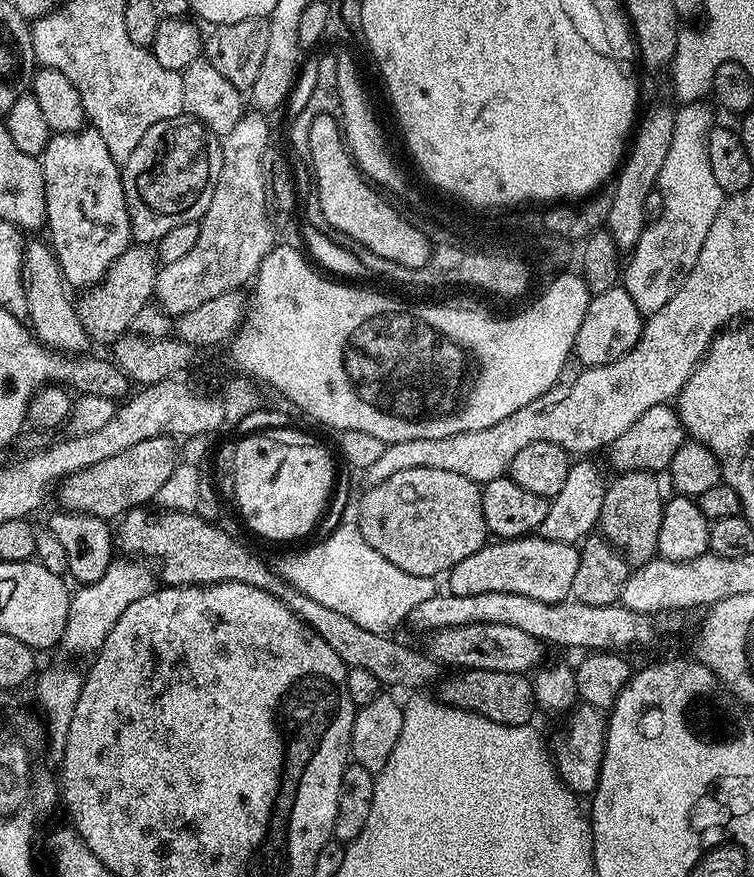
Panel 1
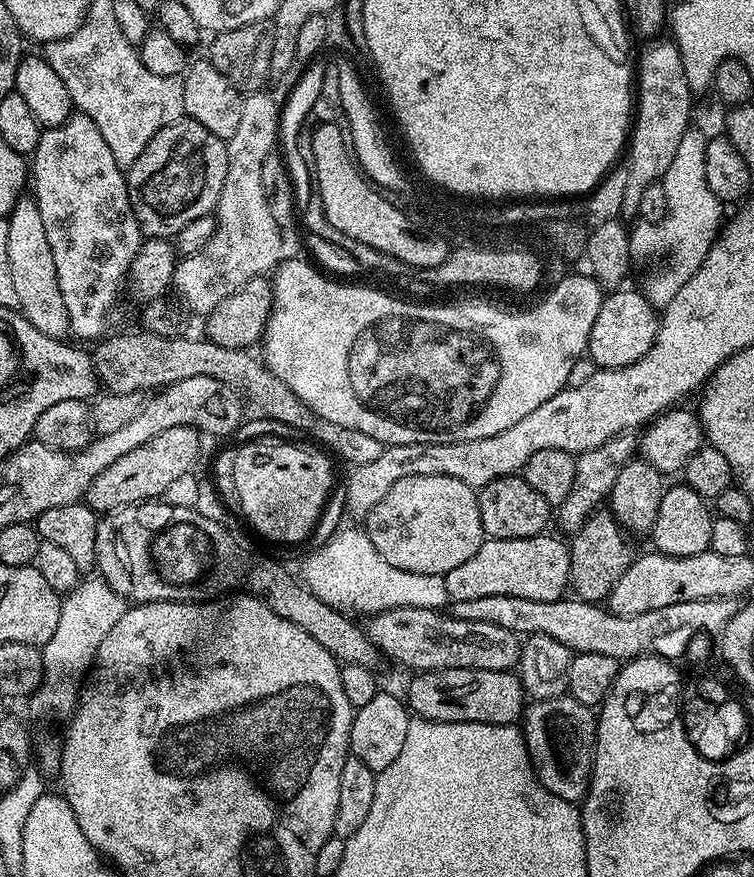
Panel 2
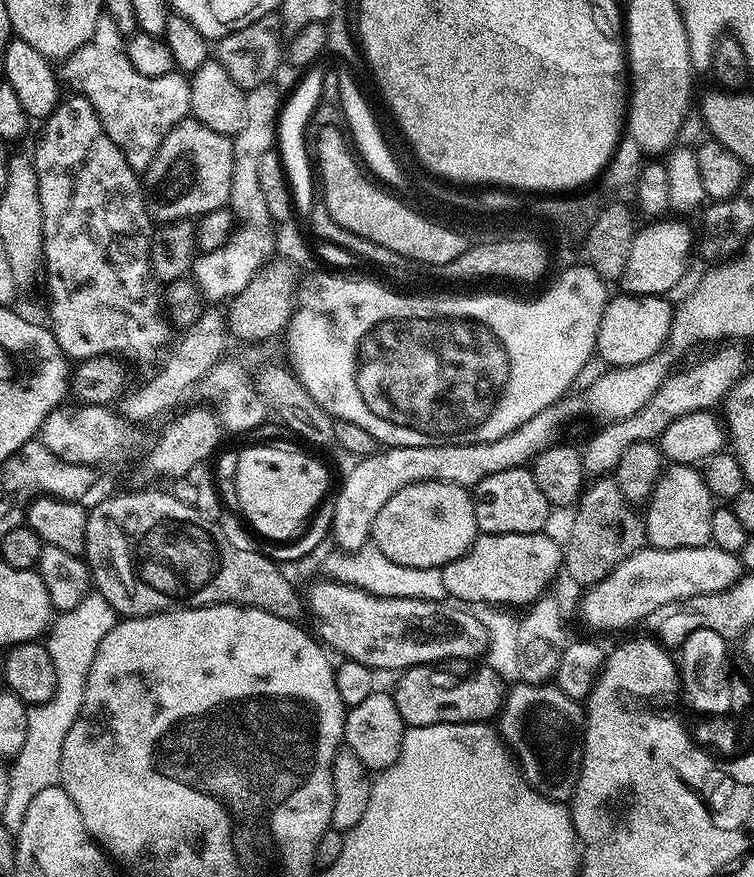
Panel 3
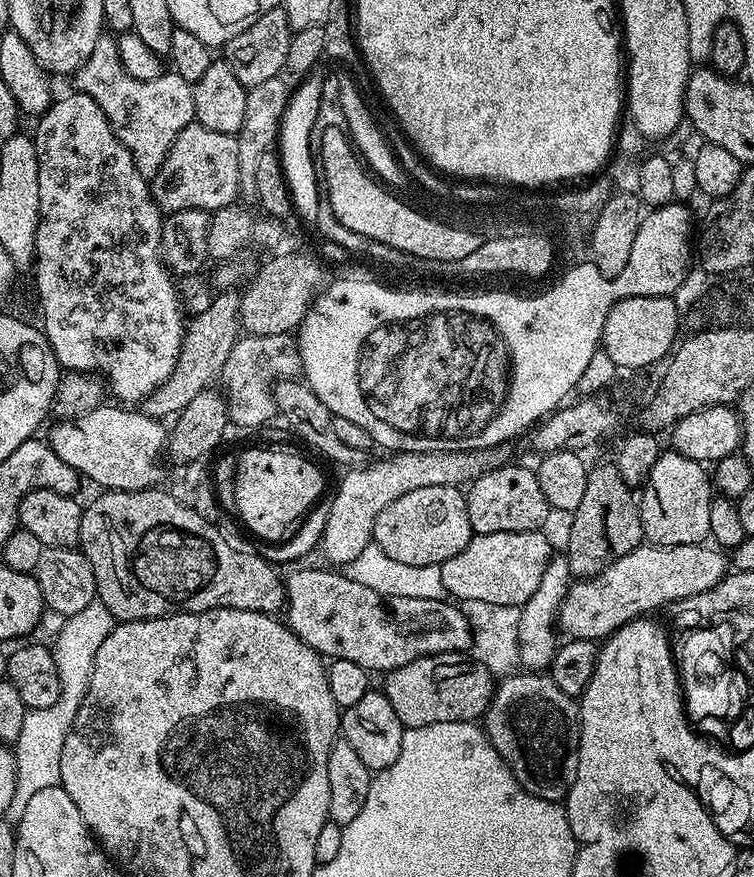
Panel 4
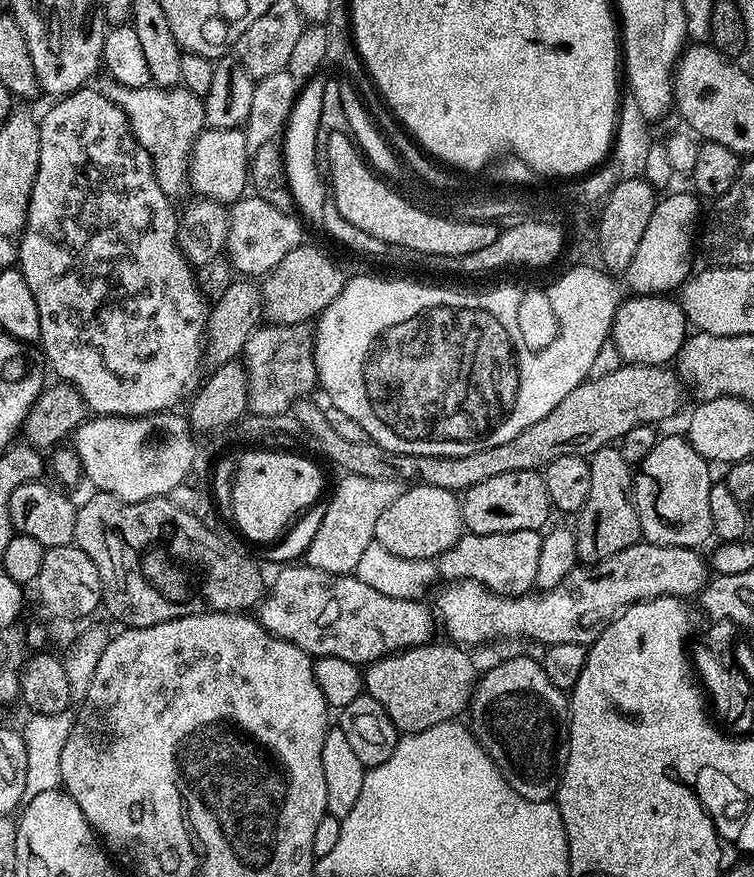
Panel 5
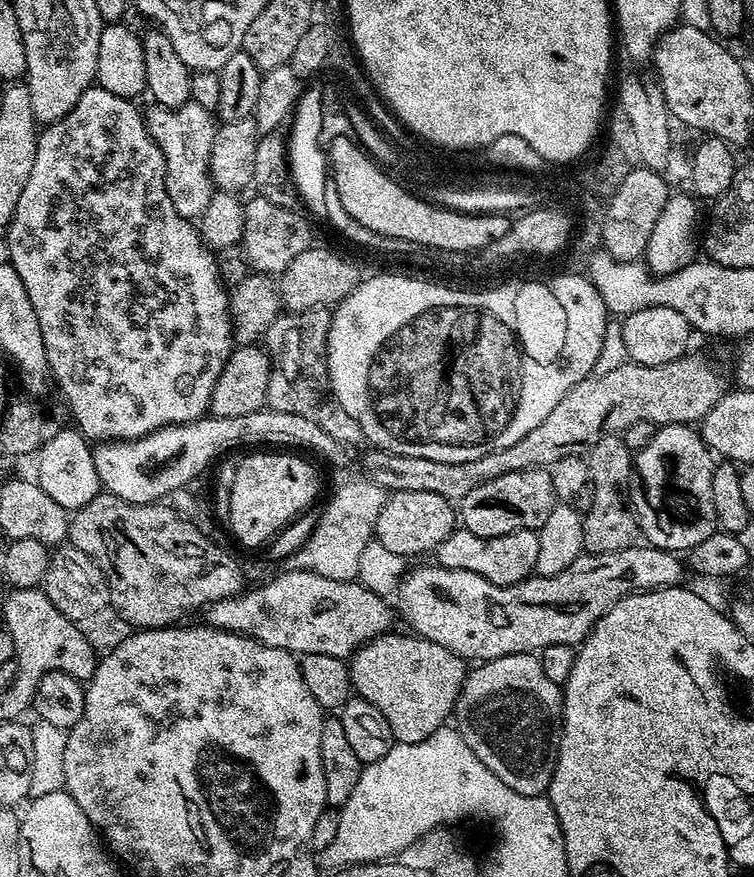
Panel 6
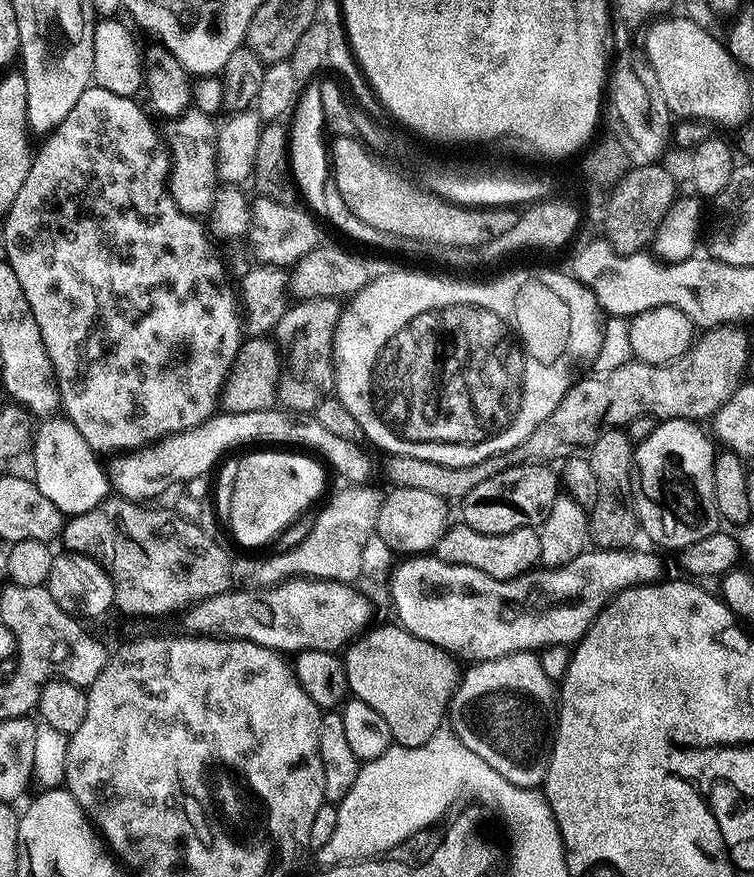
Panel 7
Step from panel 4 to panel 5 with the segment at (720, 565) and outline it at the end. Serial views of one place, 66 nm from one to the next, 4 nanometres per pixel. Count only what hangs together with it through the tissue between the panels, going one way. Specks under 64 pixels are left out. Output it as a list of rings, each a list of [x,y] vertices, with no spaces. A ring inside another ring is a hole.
[[[637,542],[634,546],[614,554],[614,558],[606,558],[597,564],[577,566],[570,574],[566,574],[566,578],[562,578],[562,582],[558,582],[558,586],[547,590],[533,590],[523,596],[500,596],[473,580],[457,580],[443,585],[445,588],[436,596],[434,612],[443,631],[444,628],[448,631],[447,639],[457,646],[484,644],[487,640],[500,640],[503,636],[525,636],[528,640],[537,640],[540,646],[562,642],[588,646],[599,638],[600,629],[604,625],[639,600],[653,600],[659,596],[689,598],[688,596],[695,597],[703,592],[710,579],[710,564],[700,554],[695,548]]]

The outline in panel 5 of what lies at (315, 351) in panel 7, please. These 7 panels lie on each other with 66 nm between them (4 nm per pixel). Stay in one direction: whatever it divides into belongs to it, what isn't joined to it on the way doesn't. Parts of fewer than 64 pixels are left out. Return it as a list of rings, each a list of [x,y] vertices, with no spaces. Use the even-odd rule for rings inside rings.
[[[268,322],[257,327],[242,353],[242,363],[248,371],[251,415],[285,415],[297,400],[311,397],[312,391],[317,391],[315,345],[316,334],[311,323],[284,325]]]

